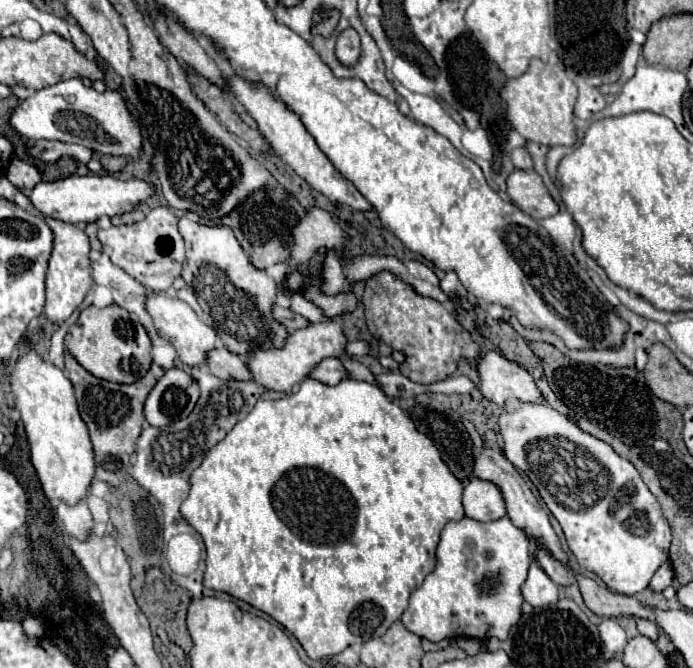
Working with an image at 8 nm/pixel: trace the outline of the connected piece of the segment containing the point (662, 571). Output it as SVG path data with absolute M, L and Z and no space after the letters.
M666 560L666 562L656 570L656 574L652 576L650 588L652 588L652 590L656 590L656 592L664 590L666 586L670 586L672 576L674 576L674 572L672 572L672 564L670 564L670 560Z

